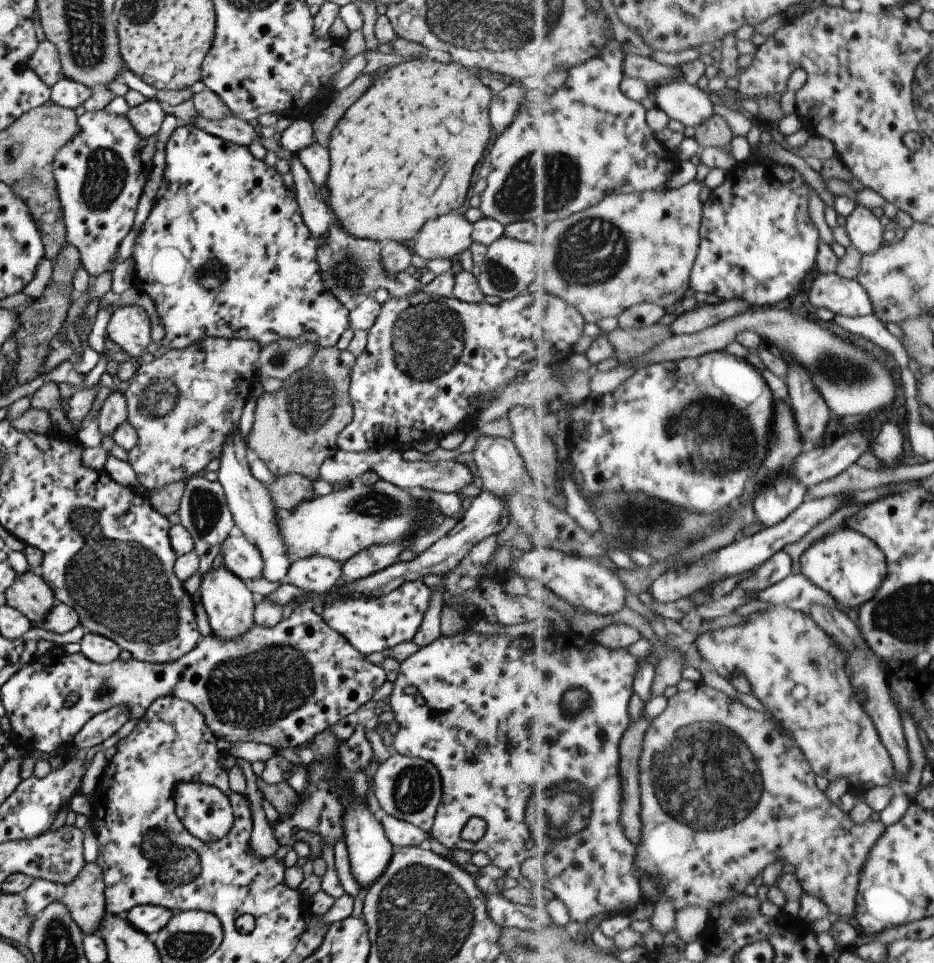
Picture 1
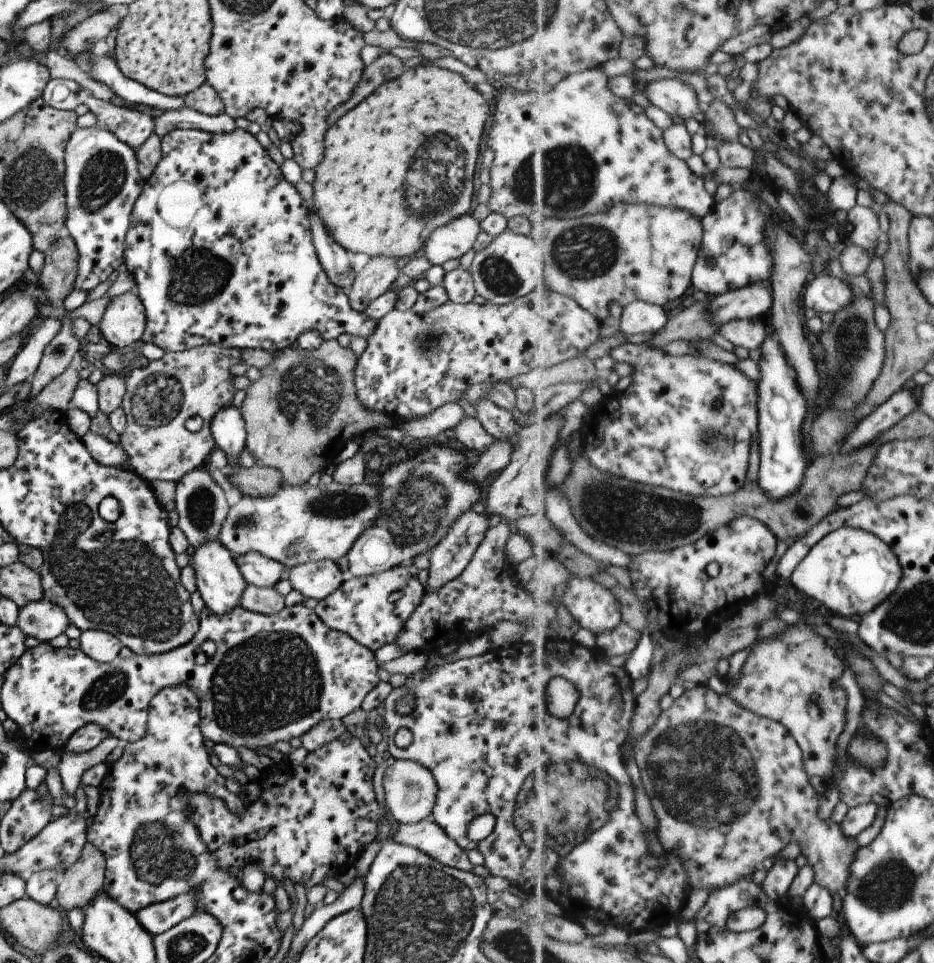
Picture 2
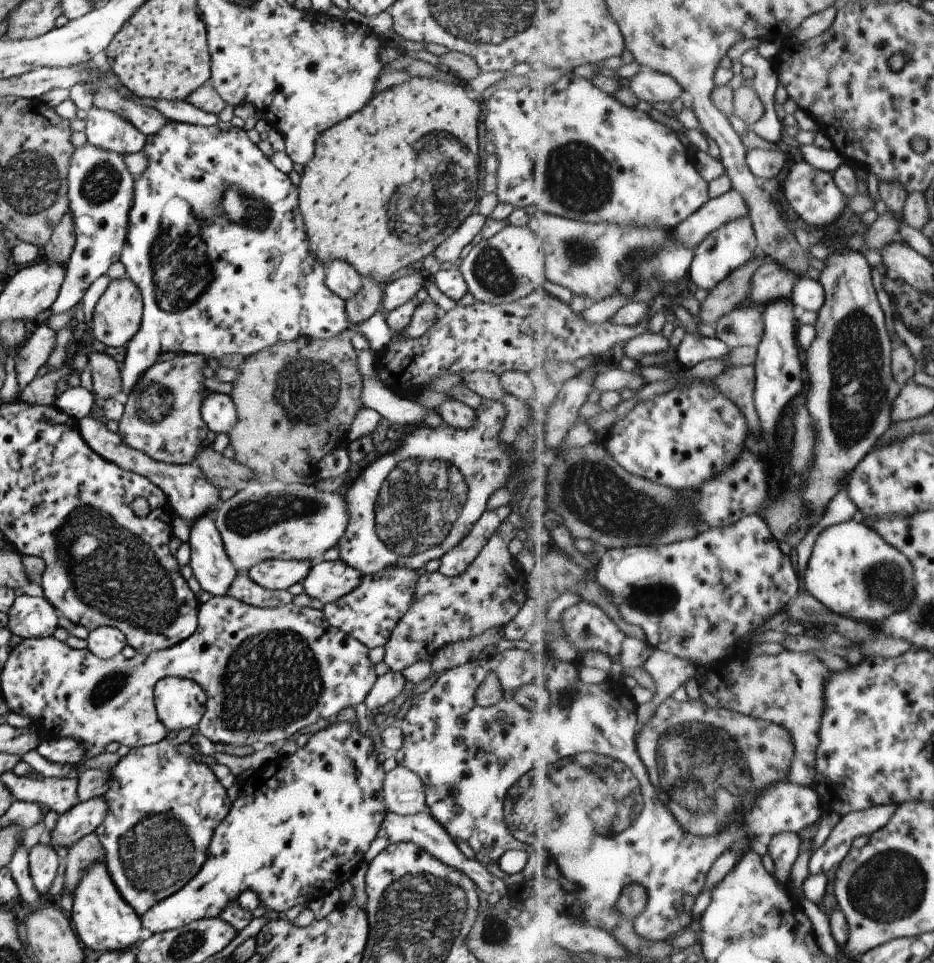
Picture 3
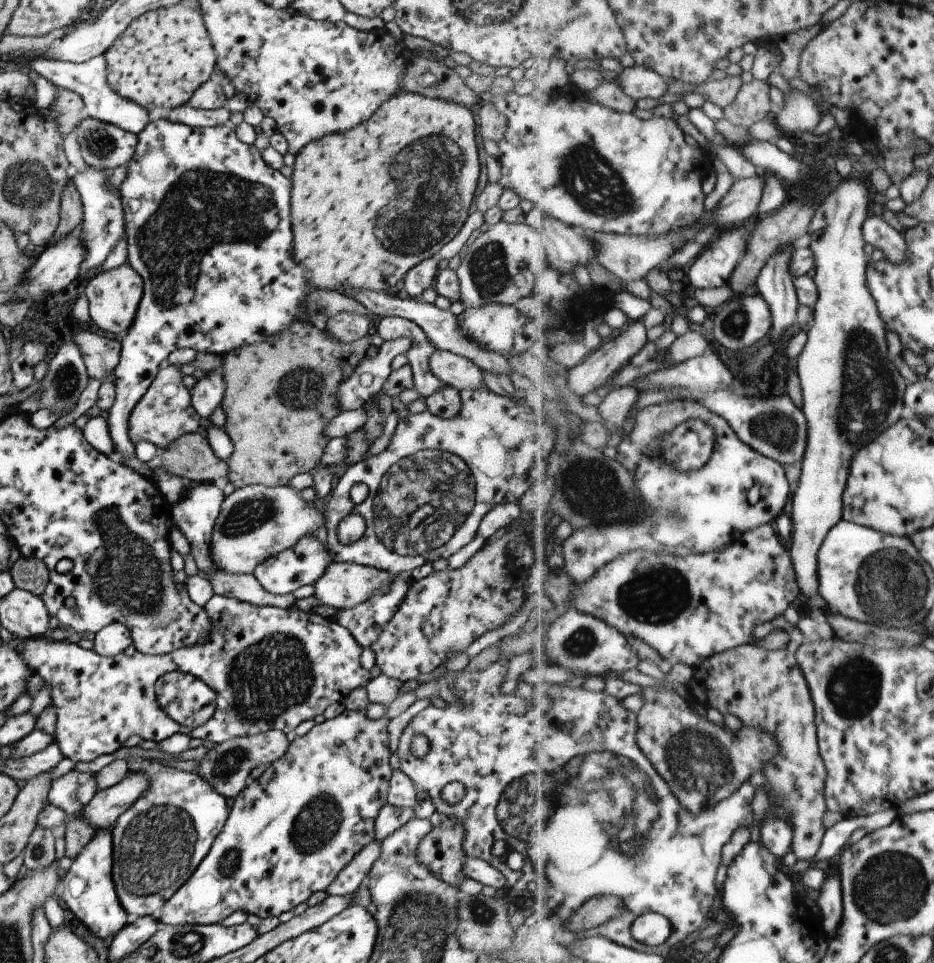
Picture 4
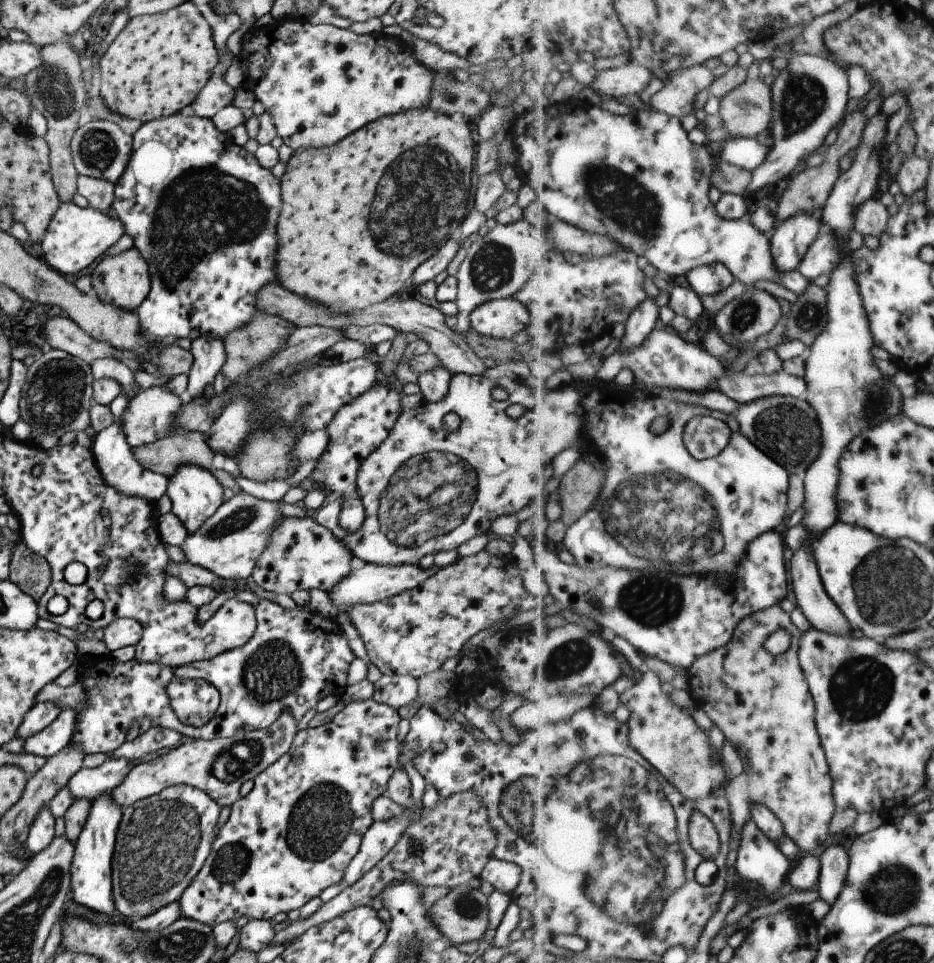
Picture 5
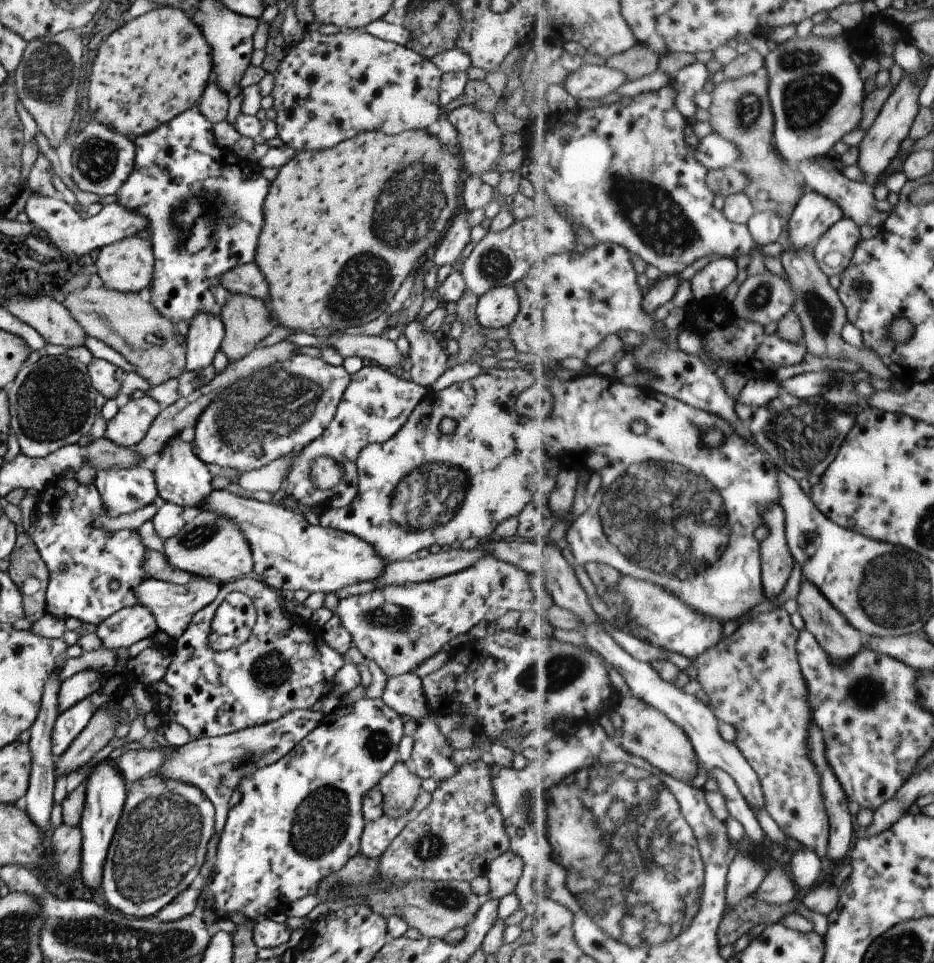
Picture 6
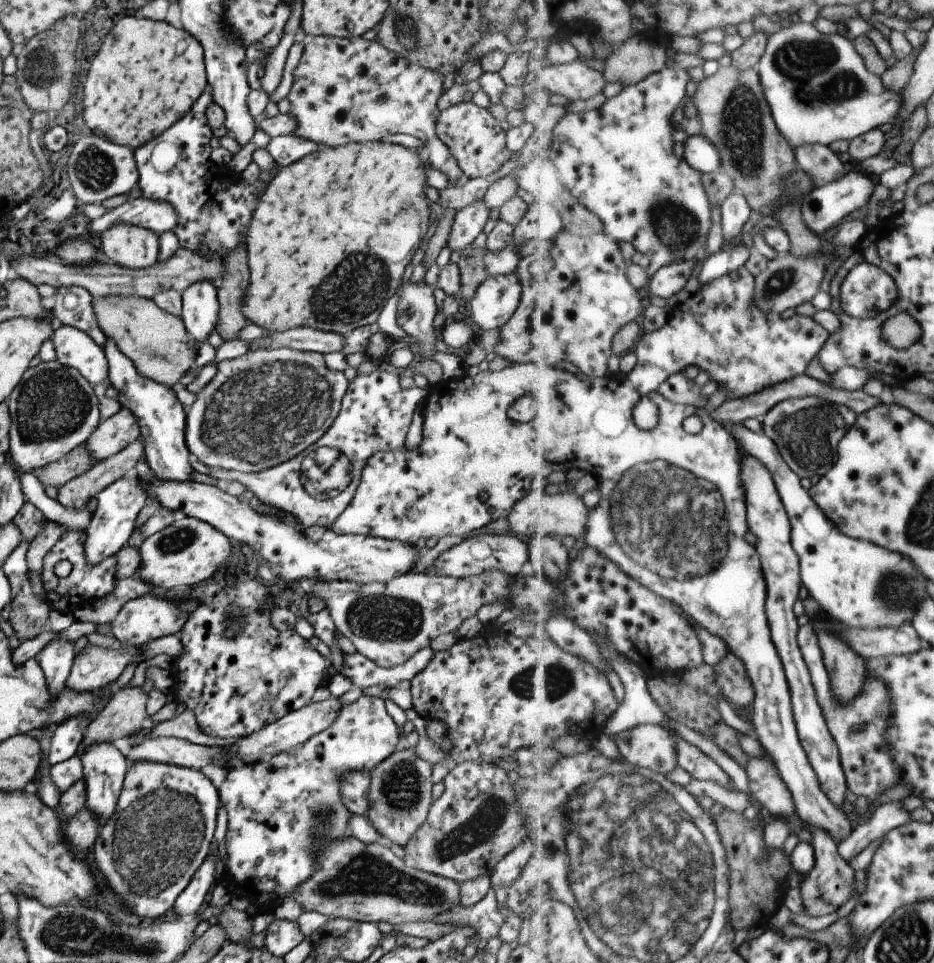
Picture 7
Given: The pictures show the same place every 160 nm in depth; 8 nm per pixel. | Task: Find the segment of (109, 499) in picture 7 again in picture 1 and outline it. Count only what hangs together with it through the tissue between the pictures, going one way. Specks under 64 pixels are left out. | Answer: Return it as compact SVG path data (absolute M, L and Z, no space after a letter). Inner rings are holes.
M178 123L165 143L162 179L155 192L150 212L134 238L130 257L133 262L133 275L143 284L140 292L149 295L154 304L155 314L159 322L163 324L165 333L160 340L160 345L167 350L184 349L205 337L219 337L227 340L245 339L258 342L262 347L279 339L297 338L307 331L314 332L318 336L317 346L330 347L335 345L339 335L348 328L348 311L334 297L334 294L325 291L322 287L322 278L316 261L317 247L318 242L303 224L294 190L285 186L282 175L275 170L275 167L268 167L264 161L253 157L246 146L224 141L193 125ZM207 278L215 282L211 282L209 286L205 284Z

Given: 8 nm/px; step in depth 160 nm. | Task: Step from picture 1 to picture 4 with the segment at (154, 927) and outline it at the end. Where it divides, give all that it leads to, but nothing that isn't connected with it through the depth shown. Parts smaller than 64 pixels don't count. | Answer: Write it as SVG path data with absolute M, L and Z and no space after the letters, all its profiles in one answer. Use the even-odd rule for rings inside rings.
M365 708L360 710L344 709L331 719L314 724L312 728L300 737L295 737L288 742L287 750L281 758L267 765L264 772L254 780L247 788L244 788L233 801L229 814L213 839L207 854L195 867L189 878L163 903L159 908L157 920L161 926L171 925L212 925L220 923L226 916L235 911L245 911L247 914L255 914L260 919L267 916L279 916L281 912L292 911L300 902L306 902L313 892L325 891L325 888L333 882L333 879L341 869L365 846L374 839L374 820L380 808L386 803L386 790L392 769L389 767L388 734L385 729L389 720L382 715L375 720L367 718Z

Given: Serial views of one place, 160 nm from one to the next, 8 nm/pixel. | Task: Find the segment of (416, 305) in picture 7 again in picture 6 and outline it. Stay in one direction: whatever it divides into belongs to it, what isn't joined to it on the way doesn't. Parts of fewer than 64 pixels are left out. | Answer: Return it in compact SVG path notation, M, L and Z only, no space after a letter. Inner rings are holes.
M415 319L401 328L401 332L409 342L410 381L430 389L443 374L448 358L443 348L437 343L440 335L425 332L421 322Z

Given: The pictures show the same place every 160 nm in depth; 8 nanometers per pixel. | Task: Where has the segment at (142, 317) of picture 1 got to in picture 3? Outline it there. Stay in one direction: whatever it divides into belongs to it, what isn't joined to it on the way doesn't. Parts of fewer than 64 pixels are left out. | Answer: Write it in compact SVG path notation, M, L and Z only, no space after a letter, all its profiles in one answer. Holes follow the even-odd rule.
M129 277L111 279L99 296L92 312L91 330L95 340L105 346L124 346L134 336L140 325L142 315L141 293Z

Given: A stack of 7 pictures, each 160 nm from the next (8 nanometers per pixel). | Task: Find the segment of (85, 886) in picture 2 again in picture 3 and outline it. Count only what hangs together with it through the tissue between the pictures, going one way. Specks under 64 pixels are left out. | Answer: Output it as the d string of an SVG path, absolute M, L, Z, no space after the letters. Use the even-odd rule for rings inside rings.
M89 833L70 844L66 851L67 862L62 889L70 893L77 884L81 873L92 862L103 860L104 850L97 835Z

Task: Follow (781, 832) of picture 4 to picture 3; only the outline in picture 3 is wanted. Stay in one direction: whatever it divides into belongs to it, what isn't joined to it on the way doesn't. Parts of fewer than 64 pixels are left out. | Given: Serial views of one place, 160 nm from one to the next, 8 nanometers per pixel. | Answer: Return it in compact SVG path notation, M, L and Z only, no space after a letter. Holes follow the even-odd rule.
M787 831L772 836L766 843L767 852L775 864L774 875L787 886L802 849L802 839L796 832Z

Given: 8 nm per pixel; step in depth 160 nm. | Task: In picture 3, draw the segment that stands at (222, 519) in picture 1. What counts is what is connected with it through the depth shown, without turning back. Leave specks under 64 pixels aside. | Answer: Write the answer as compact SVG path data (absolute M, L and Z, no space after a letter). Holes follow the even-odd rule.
M90 416L80 418L77 428L83 442L103 460L112 462L118 467L124 468L126 471L144 476L147 480L151 481L151 484L159 488L168 502L167 507L173 515L183 518L189 528L195 518L200 514L203 514L205 511L211 512L211 510L217 510L217 506L220 504L219 491L216 491L207 482L207 479L198 469L194 460L193 463L187 464L167 464L153 460L146 454L127 446L119 438L118 433L109 431L105 427L105 423L101 423L99 420L93 419Z

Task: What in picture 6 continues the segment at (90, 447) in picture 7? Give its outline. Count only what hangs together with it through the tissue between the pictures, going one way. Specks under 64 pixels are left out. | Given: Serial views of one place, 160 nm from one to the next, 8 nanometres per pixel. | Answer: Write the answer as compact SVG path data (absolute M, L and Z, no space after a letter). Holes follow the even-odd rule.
M142 396L137 399L131 398L125 406L121 406L121 408L117 410L115 416L106 420L103 437L111 440L111 442L117 444L117 446L123 446L123 448L132 447L137 444L137 442L143 440L143 436L147 434L148 427L161 410L161 405L149 396Z

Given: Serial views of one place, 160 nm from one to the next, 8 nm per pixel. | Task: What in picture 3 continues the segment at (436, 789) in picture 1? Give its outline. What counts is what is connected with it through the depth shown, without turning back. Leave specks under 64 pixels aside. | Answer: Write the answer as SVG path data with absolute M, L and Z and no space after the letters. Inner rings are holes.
M401 765L384 774L382 797L386 810L398 815L421 813L426 806L424 786L420 778Z

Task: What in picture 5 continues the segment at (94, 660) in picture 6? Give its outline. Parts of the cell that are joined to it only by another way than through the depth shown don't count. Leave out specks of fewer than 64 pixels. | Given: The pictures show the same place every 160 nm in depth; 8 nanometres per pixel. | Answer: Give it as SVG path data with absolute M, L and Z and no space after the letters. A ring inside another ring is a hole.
M49 681L39 692L37 692L36 702L53 701L60 710L73 709L80 711L86 706L86 692L81 685L72 683L66 688L57 686L54 681Z

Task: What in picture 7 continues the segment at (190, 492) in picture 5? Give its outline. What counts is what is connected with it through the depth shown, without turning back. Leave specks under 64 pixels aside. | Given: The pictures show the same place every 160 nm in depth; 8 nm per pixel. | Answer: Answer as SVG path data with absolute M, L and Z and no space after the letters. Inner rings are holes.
M104 336L102 346L107 361L107 376L109 386L117 392L118 404L131 411L136 418L140 430L139 440L143 445L144 459L153 476L168 481L191 481L189 474L189 452L184 441L184 426L186 408L179 403L170 387L152 381L139 374L139 371L114 343L113 339Z

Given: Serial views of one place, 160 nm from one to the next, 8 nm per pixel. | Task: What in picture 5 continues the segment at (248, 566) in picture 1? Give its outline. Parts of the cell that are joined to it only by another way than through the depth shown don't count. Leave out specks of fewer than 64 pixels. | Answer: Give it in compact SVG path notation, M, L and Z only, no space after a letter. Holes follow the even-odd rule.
M311 514L302 518L283 517L269 533L267 544L255 561L251 580L255 586L269 592L277 592L277 594L290 595L294 590L305 590L305 592L320 590L327 593L332 586L335 586L335 583L351 572L354 563L356 561L353 559L351 551L348 552L348 548L319 521L313 520Z

